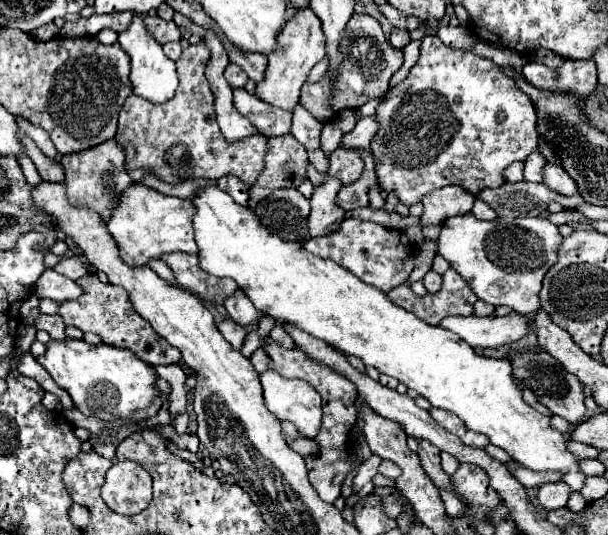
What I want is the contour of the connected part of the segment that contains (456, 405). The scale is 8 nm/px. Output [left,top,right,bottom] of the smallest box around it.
[193,186,587,492]

